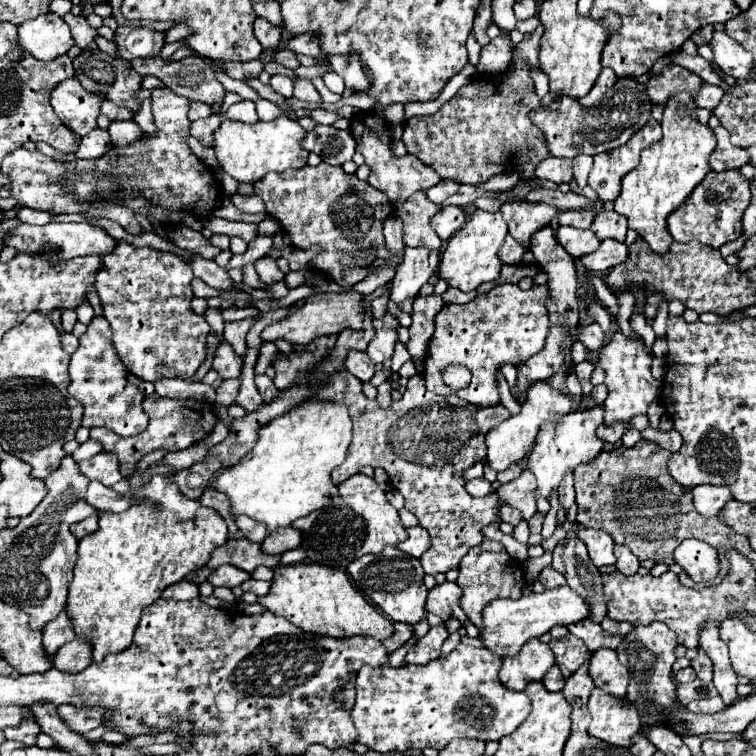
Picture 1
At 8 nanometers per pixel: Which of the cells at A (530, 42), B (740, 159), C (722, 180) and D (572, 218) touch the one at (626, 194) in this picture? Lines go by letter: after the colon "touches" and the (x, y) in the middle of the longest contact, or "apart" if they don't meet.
A: apart
B: touches (713, 150)
C: touches (680, 207)
D: apart

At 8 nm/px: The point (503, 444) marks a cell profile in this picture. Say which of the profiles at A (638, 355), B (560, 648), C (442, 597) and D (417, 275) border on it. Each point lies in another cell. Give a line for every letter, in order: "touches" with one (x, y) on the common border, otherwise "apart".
A: apart
B: apart
C: apart
D: apart

